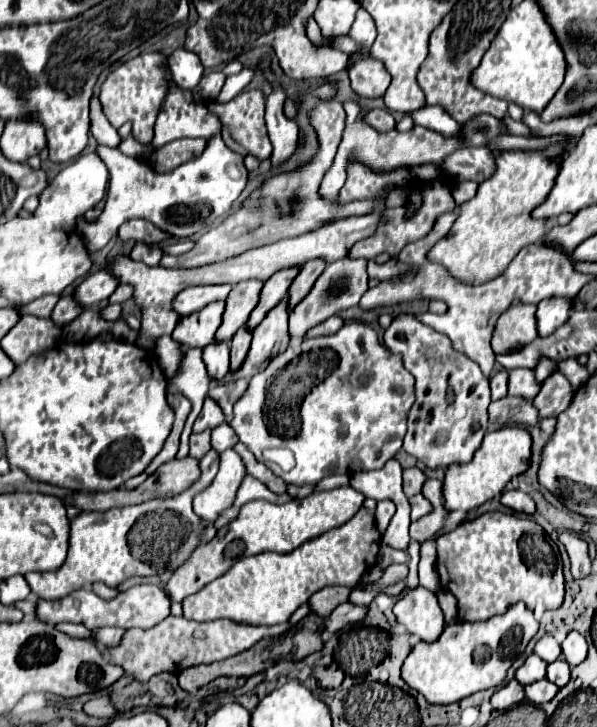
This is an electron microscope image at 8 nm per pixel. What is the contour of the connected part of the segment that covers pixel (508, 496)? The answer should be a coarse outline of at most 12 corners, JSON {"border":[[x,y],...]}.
{"border":[[504,490],[500,502],[504,506],[534,514],[534,500],[520,490]]}

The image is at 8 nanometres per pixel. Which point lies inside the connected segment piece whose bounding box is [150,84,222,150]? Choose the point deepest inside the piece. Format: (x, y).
(180, 117)

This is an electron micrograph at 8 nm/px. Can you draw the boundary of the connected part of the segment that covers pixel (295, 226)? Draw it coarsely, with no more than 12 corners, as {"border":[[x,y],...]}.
{"border":[[318,104],[320,152],[266,180],[194,250],[164,268],[196,268],[294,238],[332,218],[384,208],[318,196],[344,134],[342,104]]}

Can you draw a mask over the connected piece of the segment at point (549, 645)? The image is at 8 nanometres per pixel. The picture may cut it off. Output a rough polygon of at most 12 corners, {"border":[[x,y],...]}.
{"border":[[542,636],[534,654],[546,662],[560,656],[560,644],[552,636]]}

